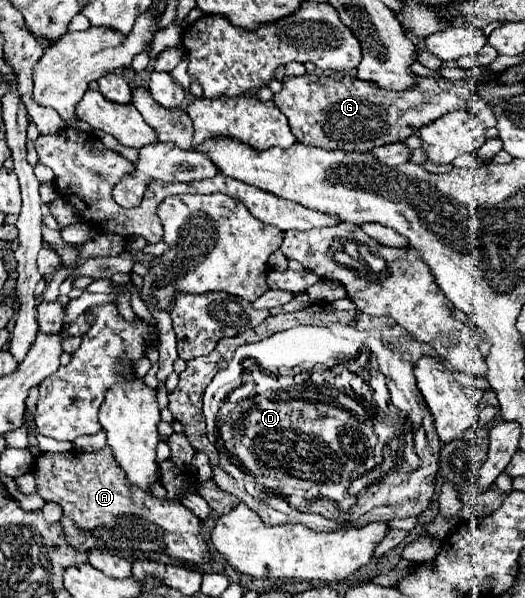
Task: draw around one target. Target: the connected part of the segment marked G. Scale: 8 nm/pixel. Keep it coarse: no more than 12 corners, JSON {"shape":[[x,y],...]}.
{"shape":[[348,74],[284,78],[298,142],[370,152],[452,110],[474,82],[392,92]]}

